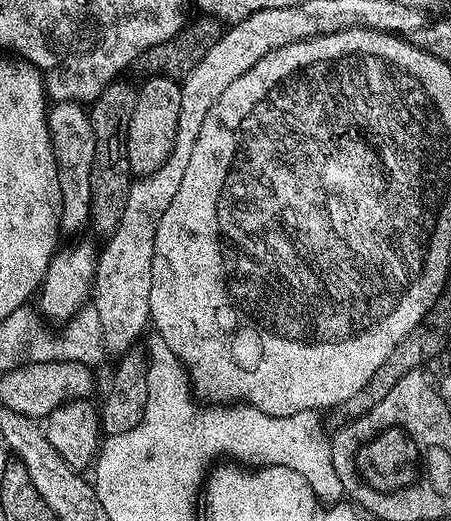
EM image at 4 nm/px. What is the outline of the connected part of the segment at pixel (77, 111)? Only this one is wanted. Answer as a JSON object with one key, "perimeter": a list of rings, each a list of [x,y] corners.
{"perimeter":[[[78,100],[57,101],[49,108],[50,134],[54,137],[54,152],[58,161],[58,176],[62,189],[61,226],[70,231],[78,230],[91,220],[90,174],[92,157],[96,157],[96,133],[89,110]]]}

